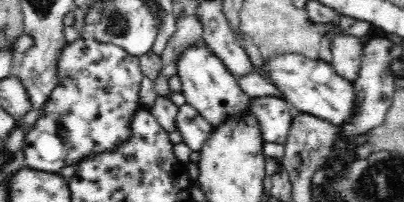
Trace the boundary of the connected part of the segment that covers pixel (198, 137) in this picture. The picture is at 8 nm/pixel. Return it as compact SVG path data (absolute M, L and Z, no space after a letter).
M187 103L179 107L176 129L182 135L182 142L192 151L200 151L214 131L213 126L198 113L198 110Z

